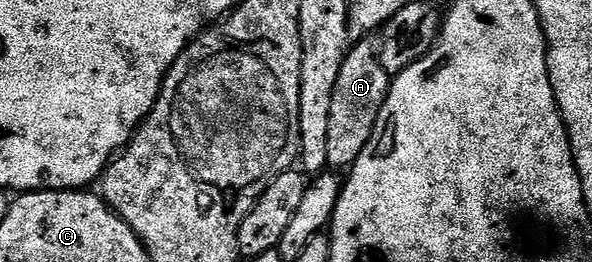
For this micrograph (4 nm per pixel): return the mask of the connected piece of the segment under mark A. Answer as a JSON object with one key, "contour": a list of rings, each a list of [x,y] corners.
{"contour":[[[368,40],[357,41],[344,55],[338,84],[334,84],[334,100],[330,100],[330,133],[326,139],[326,156],[333,171],[344,172],[362,156],[362,148],[370,140],[388,95],[390,76],[382,68],[377,47]]]}

